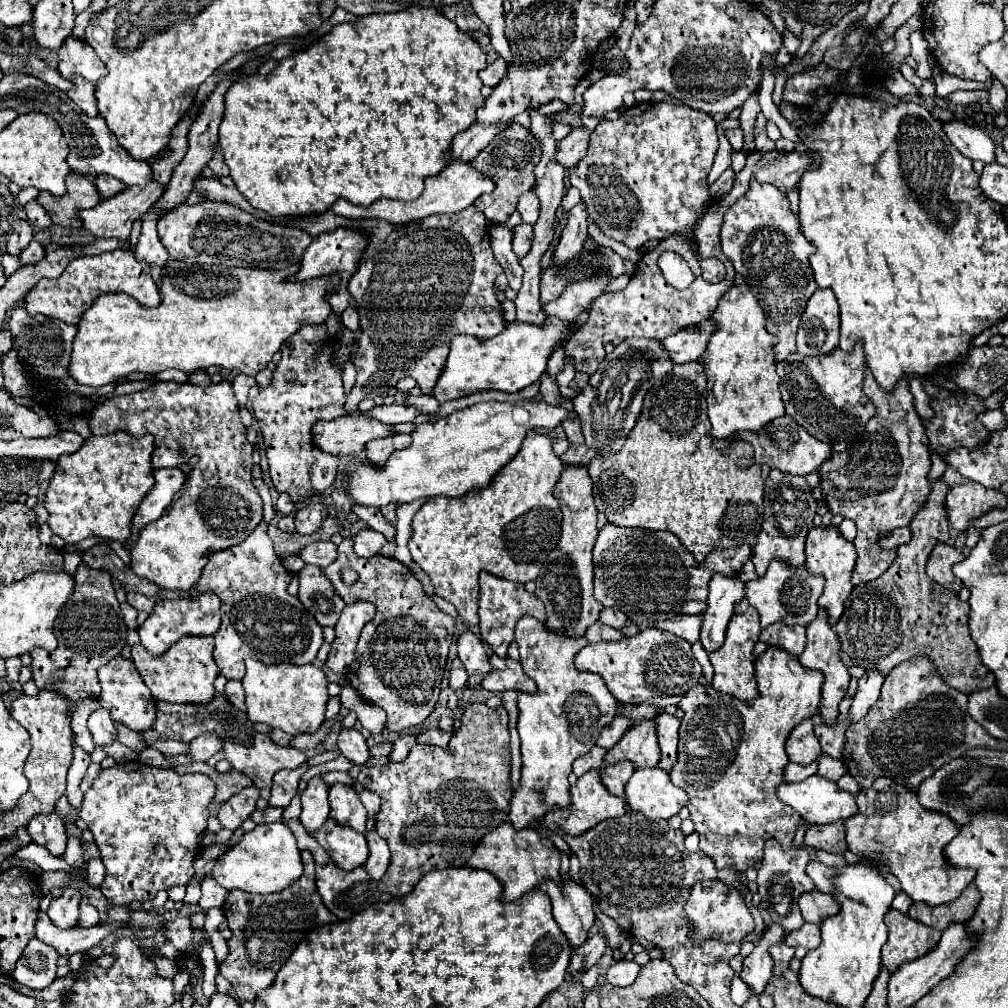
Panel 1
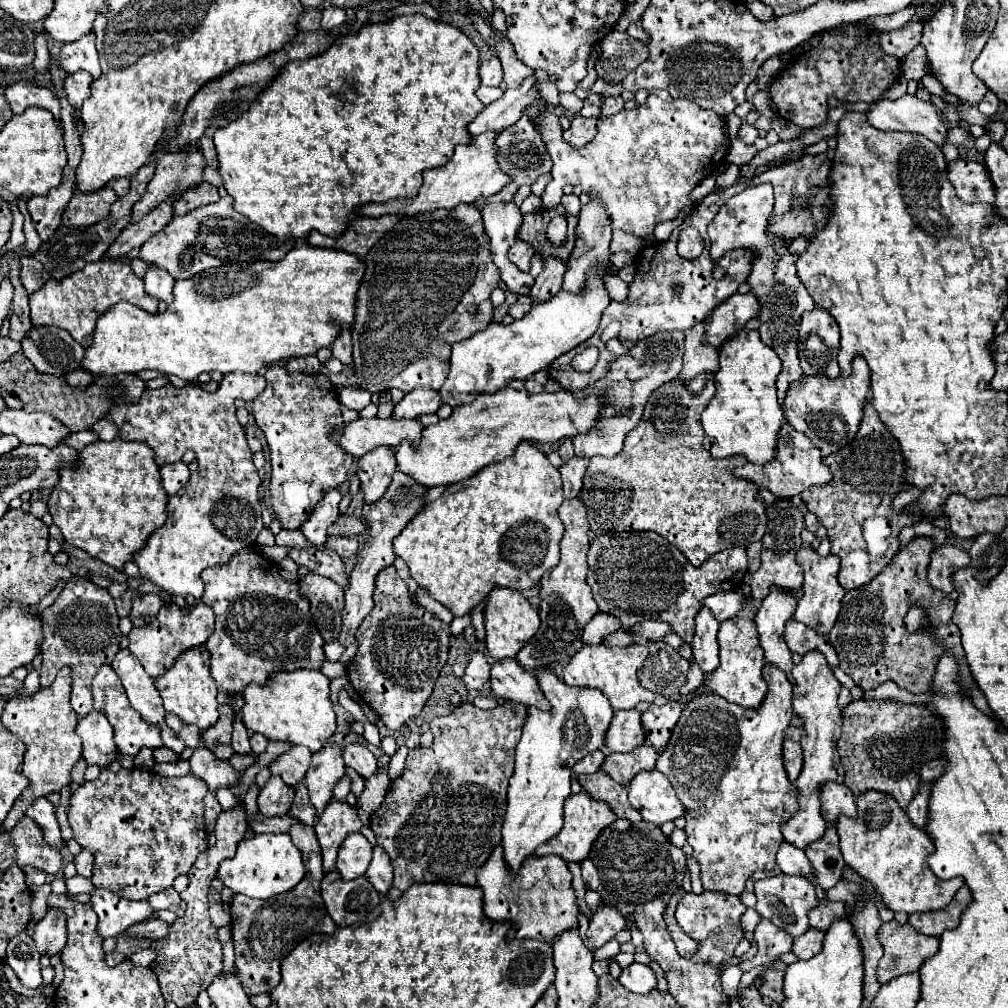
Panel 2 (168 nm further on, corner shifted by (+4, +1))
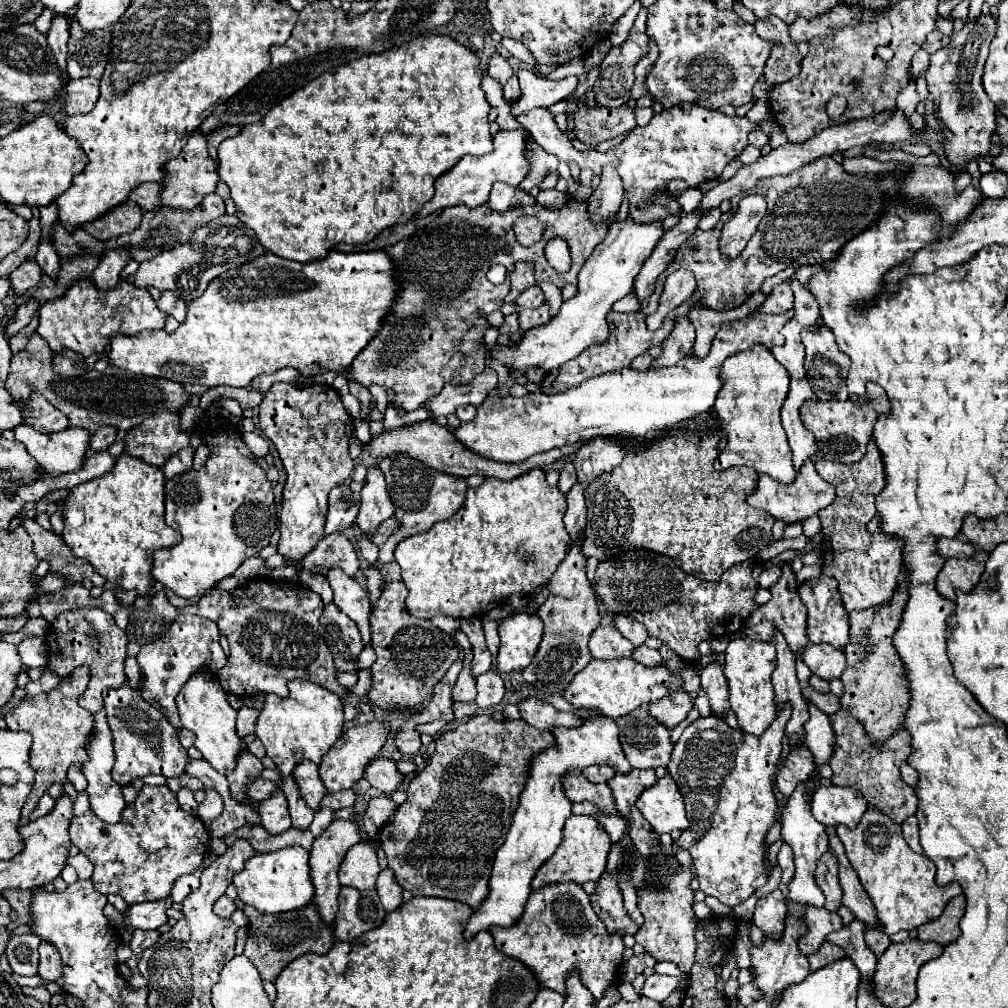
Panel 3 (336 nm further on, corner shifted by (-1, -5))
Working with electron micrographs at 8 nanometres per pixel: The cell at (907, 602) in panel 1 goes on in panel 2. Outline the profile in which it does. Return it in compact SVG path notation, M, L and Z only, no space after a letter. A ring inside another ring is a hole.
M913 538L867 586L849 590L843 596L839 618L831 630L831 644L839 654L839 668L847 672L863 690L871 690L887 680L893 680L913 694L931 692L935 658L939 658L943 650L951 650L951 654L959 658L959 686L973 686L973 676L965 662L959 628L951 622L955 602L951 602L949 594L935 590L927 582L931 550L931 538ZM911 606L925 610L931 628L921 628L917 634L907 632L903 618Z

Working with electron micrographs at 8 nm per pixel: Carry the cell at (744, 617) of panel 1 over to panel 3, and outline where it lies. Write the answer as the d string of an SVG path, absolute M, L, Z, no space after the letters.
M746 636L728 642L724 676L730 686L730 706L738 718L740 728L748 734L760 736L776 718L776 704L774 704L772 684L770 684L770 674L774 672L774 666L776 666L774 644L750 640Z

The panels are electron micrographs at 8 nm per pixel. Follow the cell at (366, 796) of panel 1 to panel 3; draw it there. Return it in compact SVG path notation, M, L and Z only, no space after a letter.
M378 794L378 796L374 796L374 798L368 802L366 816L368 816L368 818L370 818L378 828L380 828L382 824L394 820L396 808L398 808L398 804L394 804L394 800L392 800L390 796Z

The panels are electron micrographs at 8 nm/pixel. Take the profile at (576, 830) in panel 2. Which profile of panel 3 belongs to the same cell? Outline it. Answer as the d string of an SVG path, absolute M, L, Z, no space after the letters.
M570 816L564 826L564 838L554 852L554 856L540 868L536 878L532 880L532 890L538 890L548 884L558 884L558 882L576 882L584 884L588 880L598 880L604 872L604 864L610 852L610 840L604 830L600 830L598 822L590 816Z

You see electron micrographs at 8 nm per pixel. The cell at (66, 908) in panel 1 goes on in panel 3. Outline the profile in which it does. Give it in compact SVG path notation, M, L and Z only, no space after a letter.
M48 942L40 944L40 964L38 964L38 976L42 978L42 984L56 982L62 976L62 962L56 948L52 948Z

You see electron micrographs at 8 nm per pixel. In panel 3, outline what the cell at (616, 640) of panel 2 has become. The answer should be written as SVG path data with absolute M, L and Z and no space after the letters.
M638 646L638 648L634 650L632 658L634 658L636 662L642 662L642 664L652 666L652 668L662 666L662 656L660 656L660 652L658 652L658 650L652 650L652 648L648 648L648 646Z

